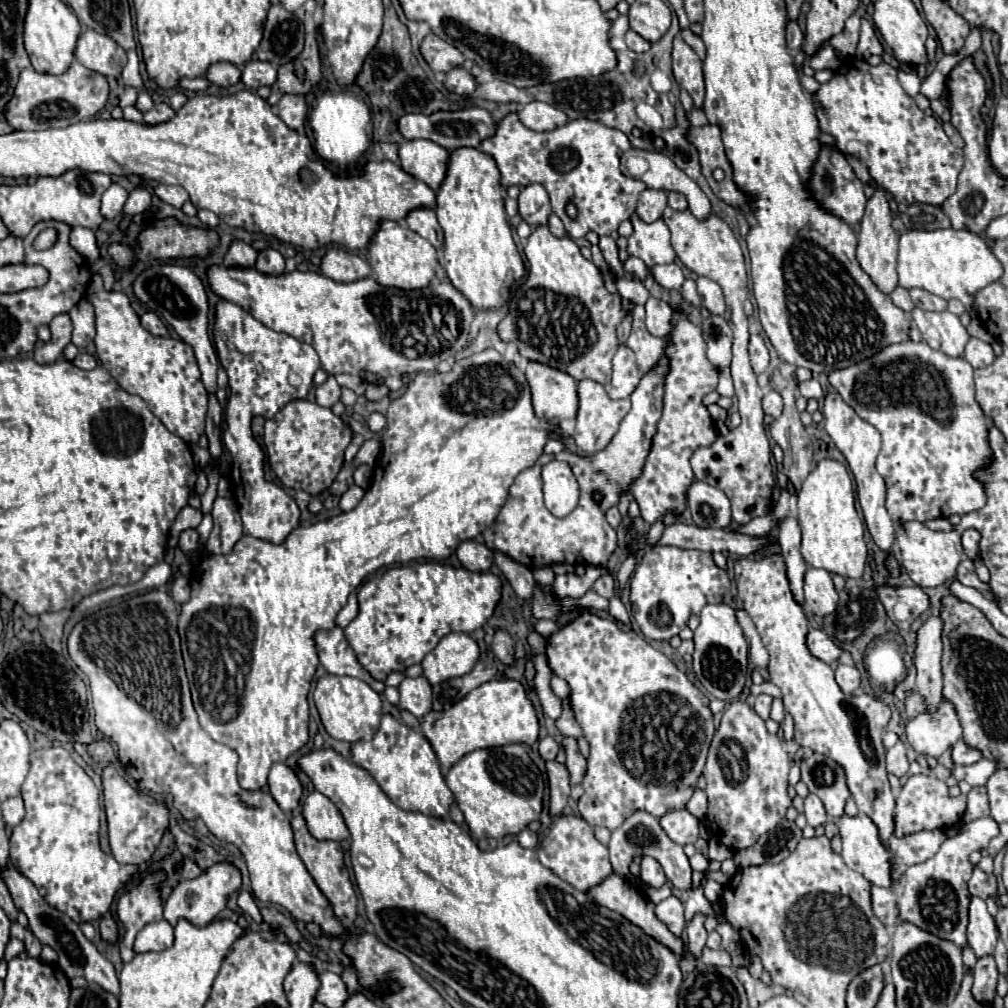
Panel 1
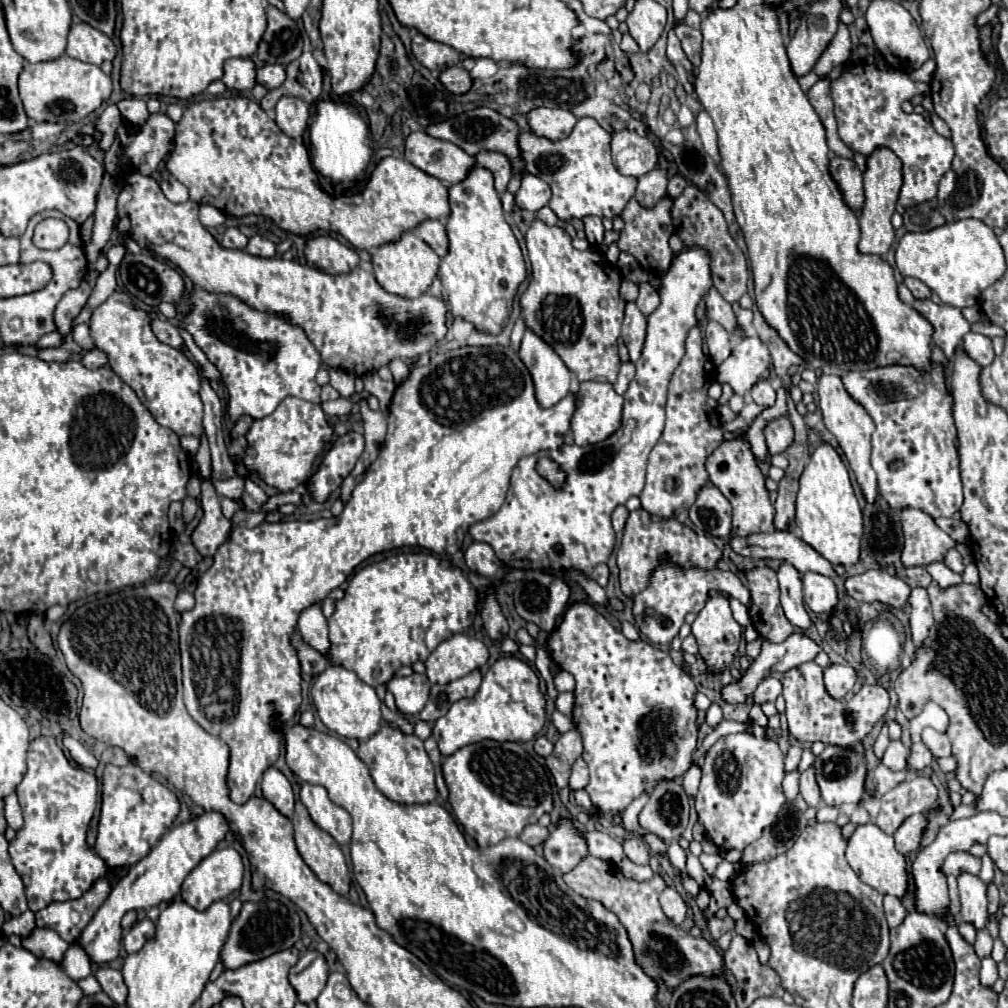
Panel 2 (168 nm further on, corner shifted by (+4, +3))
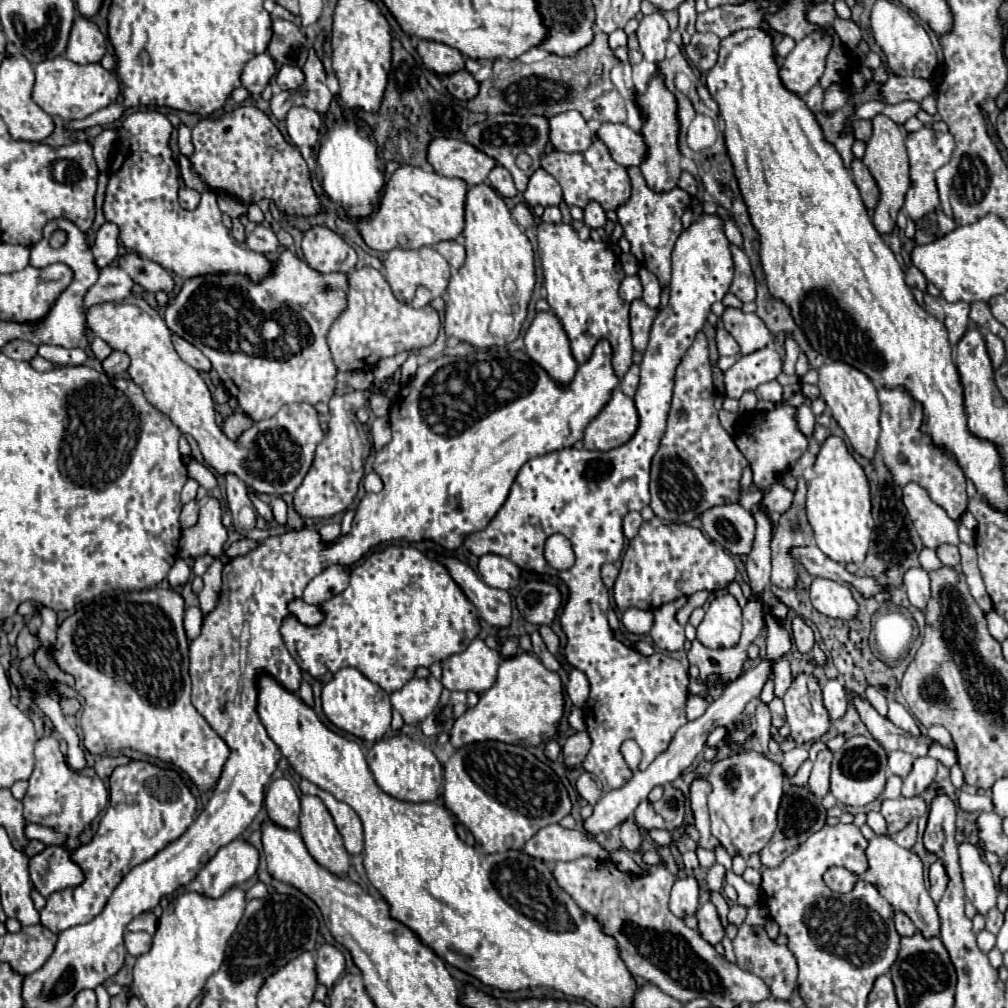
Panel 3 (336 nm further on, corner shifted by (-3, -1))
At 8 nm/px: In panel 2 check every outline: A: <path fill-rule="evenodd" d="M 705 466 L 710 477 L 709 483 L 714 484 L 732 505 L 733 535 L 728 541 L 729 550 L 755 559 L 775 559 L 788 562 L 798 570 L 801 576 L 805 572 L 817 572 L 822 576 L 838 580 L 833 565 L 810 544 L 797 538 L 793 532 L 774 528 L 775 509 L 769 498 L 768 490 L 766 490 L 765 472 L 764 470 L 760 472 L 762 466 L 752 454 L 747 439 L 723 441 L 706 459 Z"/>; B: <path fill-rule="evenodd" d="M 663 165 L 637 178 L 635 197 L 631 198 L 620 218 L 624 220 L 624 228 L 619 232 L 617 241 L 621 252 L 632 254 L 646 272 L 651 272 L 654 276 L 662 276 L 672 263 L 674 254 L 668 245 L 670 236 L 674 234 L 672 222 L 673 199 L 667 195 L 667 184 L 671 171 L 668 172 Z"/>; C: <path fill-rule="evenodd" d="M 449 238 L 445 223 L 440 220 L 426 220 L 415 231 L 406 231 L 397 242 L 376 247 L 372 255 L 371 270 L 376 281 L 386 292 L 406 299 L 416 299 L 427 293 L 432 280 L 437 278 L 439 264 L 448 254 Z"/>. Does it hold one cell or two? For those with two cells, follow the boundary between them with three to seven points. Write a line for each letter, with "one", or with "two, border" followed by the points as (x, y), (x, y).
A: two, border (775, 529), (752, 533), (749, 536), (733, 535)
B: two, border (666, 195), (649, 207), (641, 205), (635, 199), (635, 196)
C: two, border (415, 231), (427, 244), (441, 258)

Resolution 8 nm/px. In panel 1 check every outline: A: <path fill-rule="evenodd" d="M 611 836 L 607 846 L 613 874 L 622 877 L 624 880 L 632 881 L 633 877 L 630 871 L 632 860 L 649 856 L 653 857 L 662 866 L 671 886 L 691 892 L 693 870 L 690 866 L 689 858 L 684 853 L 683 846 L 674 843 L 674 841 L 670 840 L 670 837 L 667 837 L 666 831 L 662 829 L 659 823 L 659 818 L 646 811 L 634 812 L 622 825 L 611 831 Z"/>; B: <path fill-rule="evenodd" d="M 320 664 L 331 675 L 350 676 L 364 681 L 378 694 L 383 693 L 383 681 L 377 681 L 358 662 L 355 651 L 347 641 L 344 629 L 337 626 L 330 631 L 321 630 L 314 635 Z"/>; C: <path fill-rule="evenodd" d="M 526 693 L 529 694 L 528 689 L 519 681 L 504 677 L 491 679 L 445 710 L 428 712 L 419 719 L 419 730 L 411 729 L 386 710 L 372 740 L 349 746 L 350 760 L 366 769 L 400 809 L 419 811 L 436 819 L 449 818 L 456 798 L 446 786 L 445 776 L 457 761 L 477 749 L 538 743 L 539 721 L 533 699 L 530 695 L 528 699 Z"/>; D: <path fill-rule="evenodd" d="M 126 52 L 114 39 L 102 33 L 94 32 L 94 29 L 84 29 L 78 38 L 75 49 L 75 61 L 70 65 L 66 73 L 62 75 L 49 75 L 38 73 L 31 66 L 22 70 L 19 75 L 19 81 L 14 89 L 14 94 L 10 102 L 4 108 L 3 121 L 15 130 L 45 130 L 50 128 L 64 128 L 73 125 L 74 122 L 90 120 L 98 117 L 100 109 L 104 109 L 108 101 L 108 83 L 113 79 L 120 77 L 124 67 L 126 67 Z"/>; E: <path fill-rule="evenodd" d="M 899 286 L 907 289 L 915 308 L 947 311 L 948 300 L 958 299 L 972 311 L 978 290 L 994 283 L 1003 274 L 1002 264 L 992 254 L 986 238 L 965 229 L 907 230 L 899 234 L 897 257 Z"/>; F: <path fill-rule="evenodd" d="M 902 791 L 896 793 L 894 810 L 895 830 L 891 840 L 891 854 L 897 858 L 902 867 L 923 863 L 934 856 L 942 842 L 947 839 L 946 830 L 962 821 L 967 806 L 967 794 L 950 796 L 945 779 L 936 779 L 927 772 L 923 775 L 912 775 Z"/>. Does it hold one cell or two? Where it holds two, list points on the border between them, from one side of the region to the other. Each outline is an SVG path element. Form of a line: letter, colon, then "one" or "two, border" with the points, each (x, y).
A: one
B: one
C: two, border (420, 729), (420, 732), (435, 752), (440, 771), (444, 776)
D: two, border (75, 60), (95, 72), (105, 75), (109, 79)
E: two, border (908, 291), (916, 287), (923, 288), (947, 300)
F: two, border (945, 831), (939, 828), (925, 829), (893, 838)

